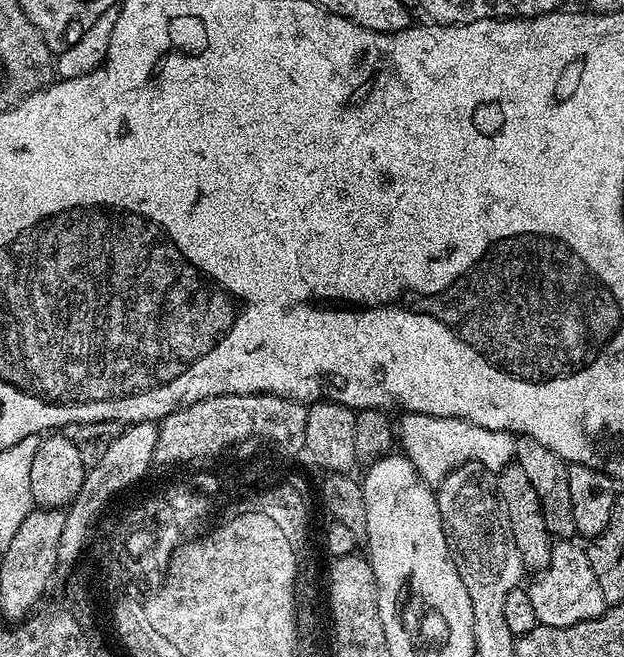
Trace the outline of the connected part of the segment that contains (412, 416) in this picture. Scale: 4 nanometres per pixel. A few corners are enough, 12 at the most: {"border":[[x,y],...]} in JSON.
{"border":[[405,412],[398,448],[430,486],[460,464],[499,474],[516,436]]}

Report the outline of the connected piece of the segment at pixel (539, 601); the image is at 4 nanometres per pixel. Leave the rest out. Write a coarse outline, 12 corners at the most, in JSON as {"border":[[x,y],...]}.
{"border":[[553,543],[528,597],[541,624],[565,628],[603,616],[588,553]]}

